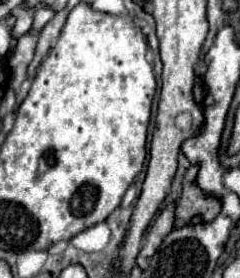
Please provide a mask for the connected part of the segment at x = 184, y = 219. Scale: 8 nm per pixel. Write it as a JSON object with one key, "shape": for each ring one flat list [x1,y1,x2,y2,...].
{"shape":[[189,166,183,176,183,182,181,182,183,194,181,194,177,208,175,208,173,228,187,226,189,220,195,216,201,216,203,222,211,222,221,210,221,202,217,198,209,198,197,188,197,182,195,182,197,172,199,172,197,166]]}

